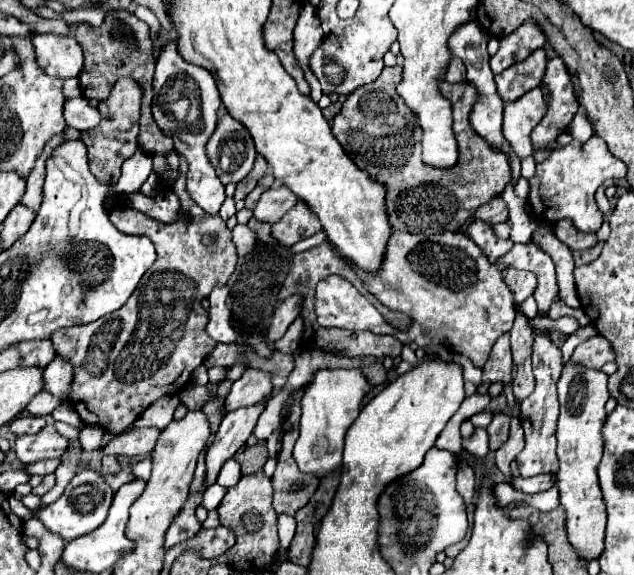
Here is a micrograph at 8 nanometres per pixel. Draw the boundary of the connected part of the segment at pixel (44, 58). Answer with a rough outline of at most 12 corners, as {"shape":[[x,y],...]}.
{"shape":[[38,34],[36,60],[48,76],[76,78],[82,48],[74,36]]}

